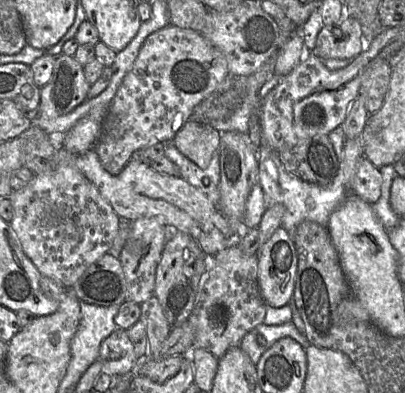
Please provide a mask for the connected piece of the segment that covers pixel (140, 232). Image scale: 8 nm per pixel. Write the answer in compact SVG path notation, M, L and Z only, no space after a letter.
M140 218L130 222L130 234L119 256L127 290L126 301L142 304L155 296L156 270L167 243L166 225L156 218Z

